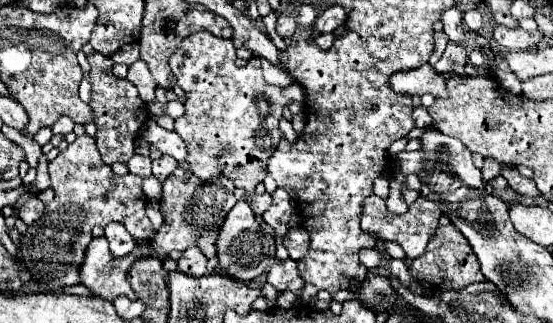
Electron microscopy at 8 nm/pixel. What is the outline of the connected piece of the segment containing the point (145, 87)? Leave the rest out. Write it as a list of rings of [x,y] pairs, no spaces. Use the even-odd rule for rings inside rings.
[[[137,59],[133,65],[129,65],[129,73],[127,73],[127,79],[137,87],[139,91],[139,97],[145,101],[145,103],[153,103],[155,101],[155,81],[147,69],[147,65]]]

